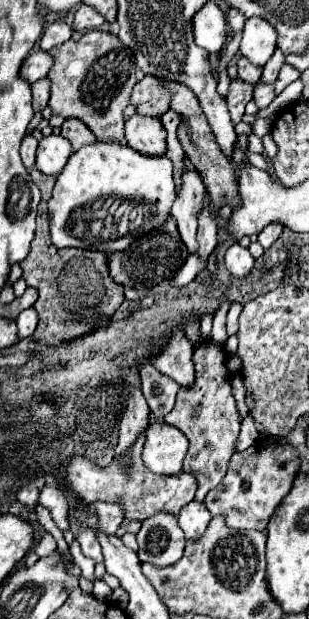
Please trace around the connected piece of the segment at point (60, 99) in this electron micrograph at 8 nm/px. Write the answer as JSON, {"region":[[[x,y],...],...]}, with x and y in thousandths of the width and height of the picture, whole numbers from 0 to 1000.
{"region":[[[324,47],[272,50],[252,66],[227,63],[220,69],[175,76],[162,86],[175,89],[175,108],[162,111],[162,121],[155,121],[168,128],[168,153],[162,153],[162,166],[155,166],[168,183],[194,186],[207,192],[246,189],[246,192],[272,195],[291,205],[291,212],[311,218],[317,228],[408,231],[408,225],[401,225],[401,176],[414,173],[427,144],[447,131],[434,86],[414,76],[401,76],[375,57],[324,50]]]}

